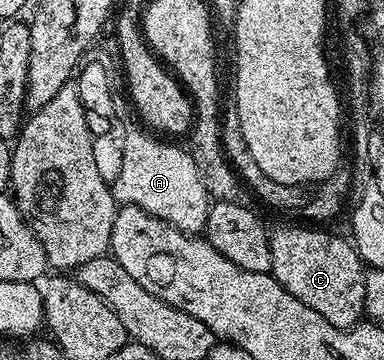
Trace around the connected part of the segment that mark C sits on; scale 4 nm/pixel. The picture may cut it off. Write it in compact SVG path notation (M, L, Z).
M280 228L270 235L270 273L294 298L320 314L329 325L349 331L365 315L367 269L353 243L322 230Z

